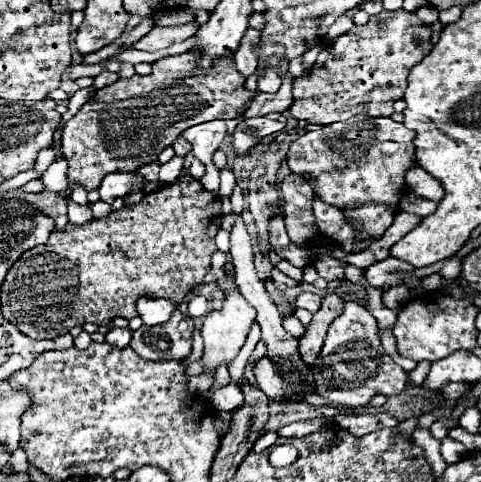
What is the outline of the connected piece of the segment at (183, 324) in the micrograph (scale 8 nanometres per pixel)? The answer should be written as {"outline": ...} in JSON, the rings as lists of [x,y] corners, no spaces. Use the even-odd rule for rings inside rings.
{"outline":[[[175,311],[163,325],[143,325],[133,333],[131,349],[143,359],[183,361],[189,357],[193,345],[193,319],[181,311]]]}

